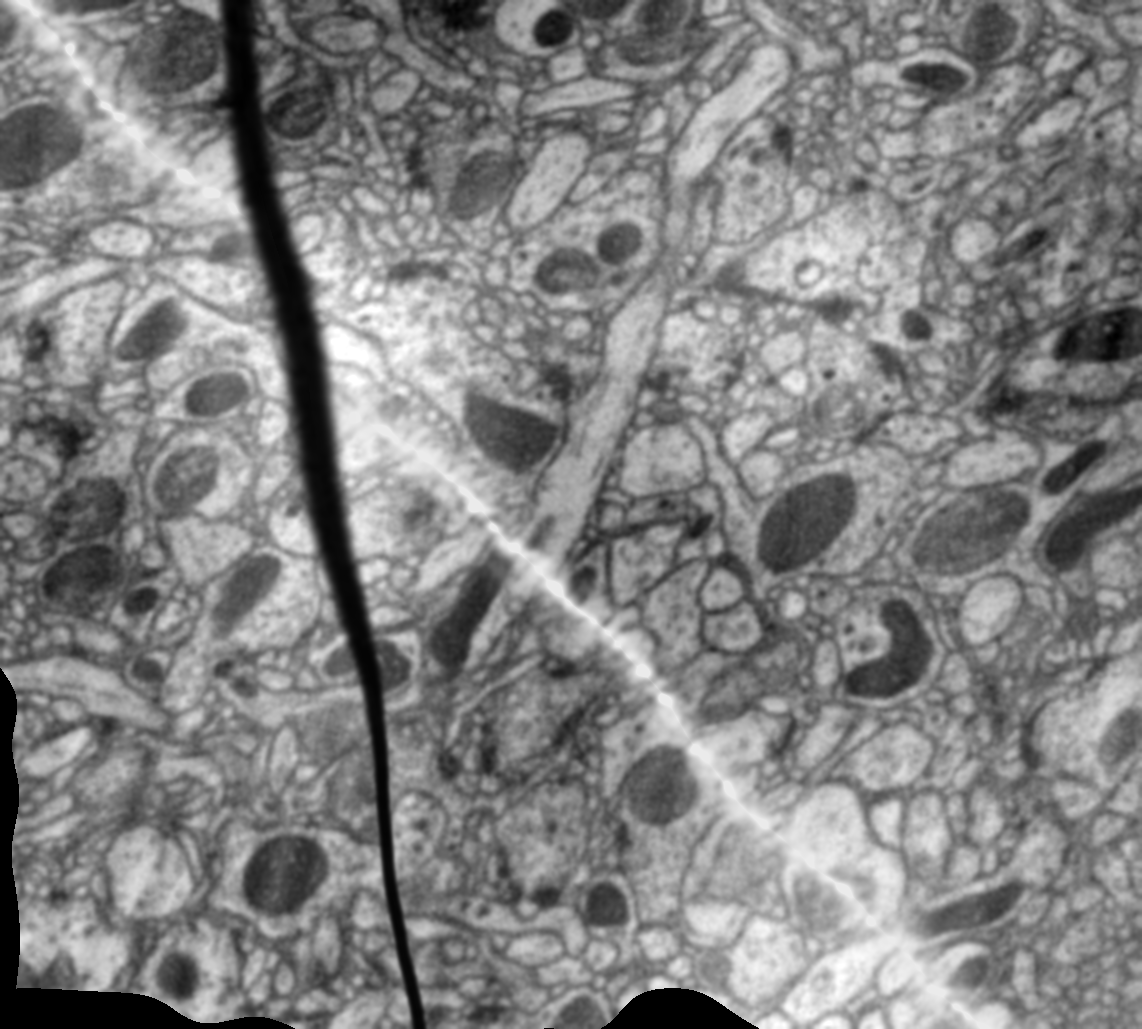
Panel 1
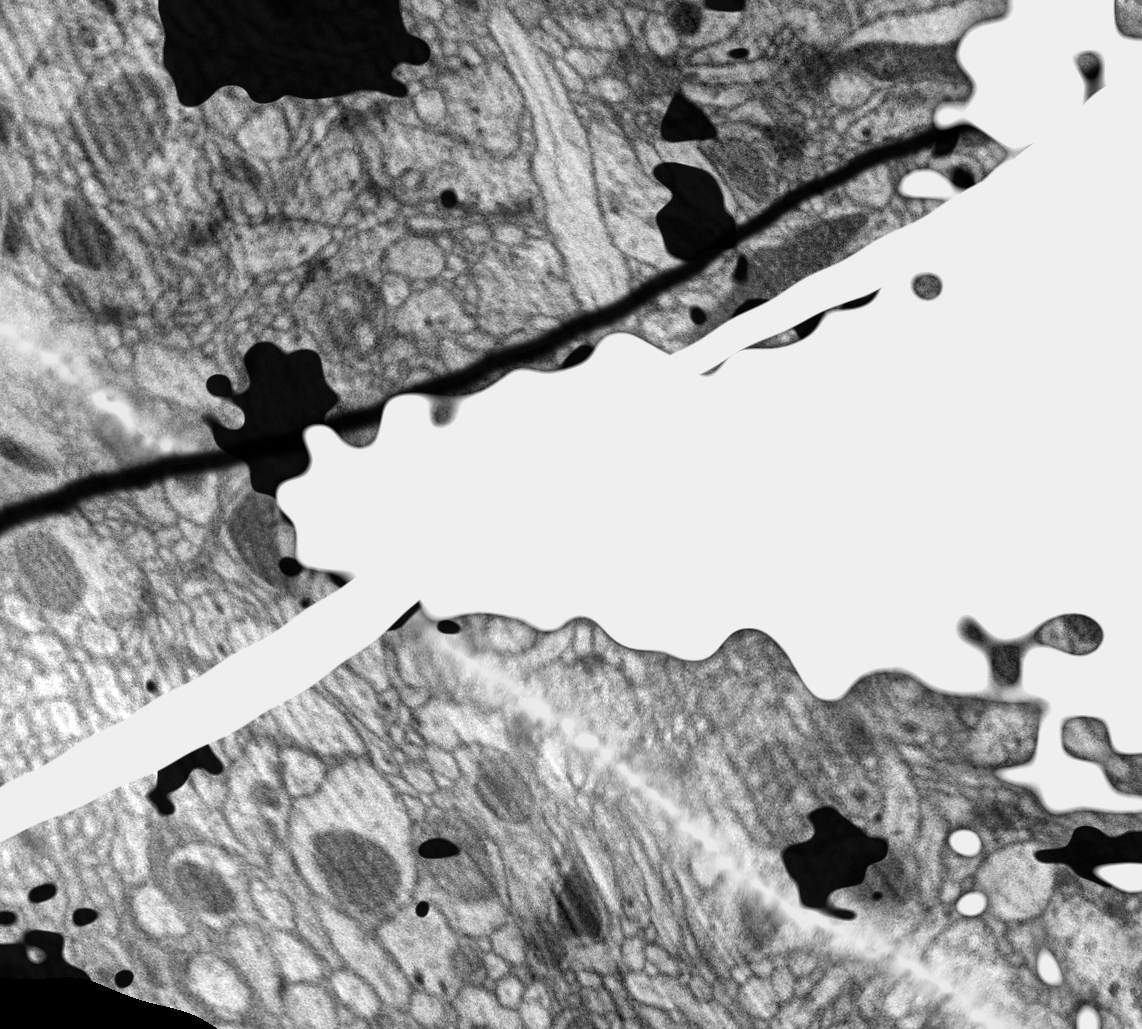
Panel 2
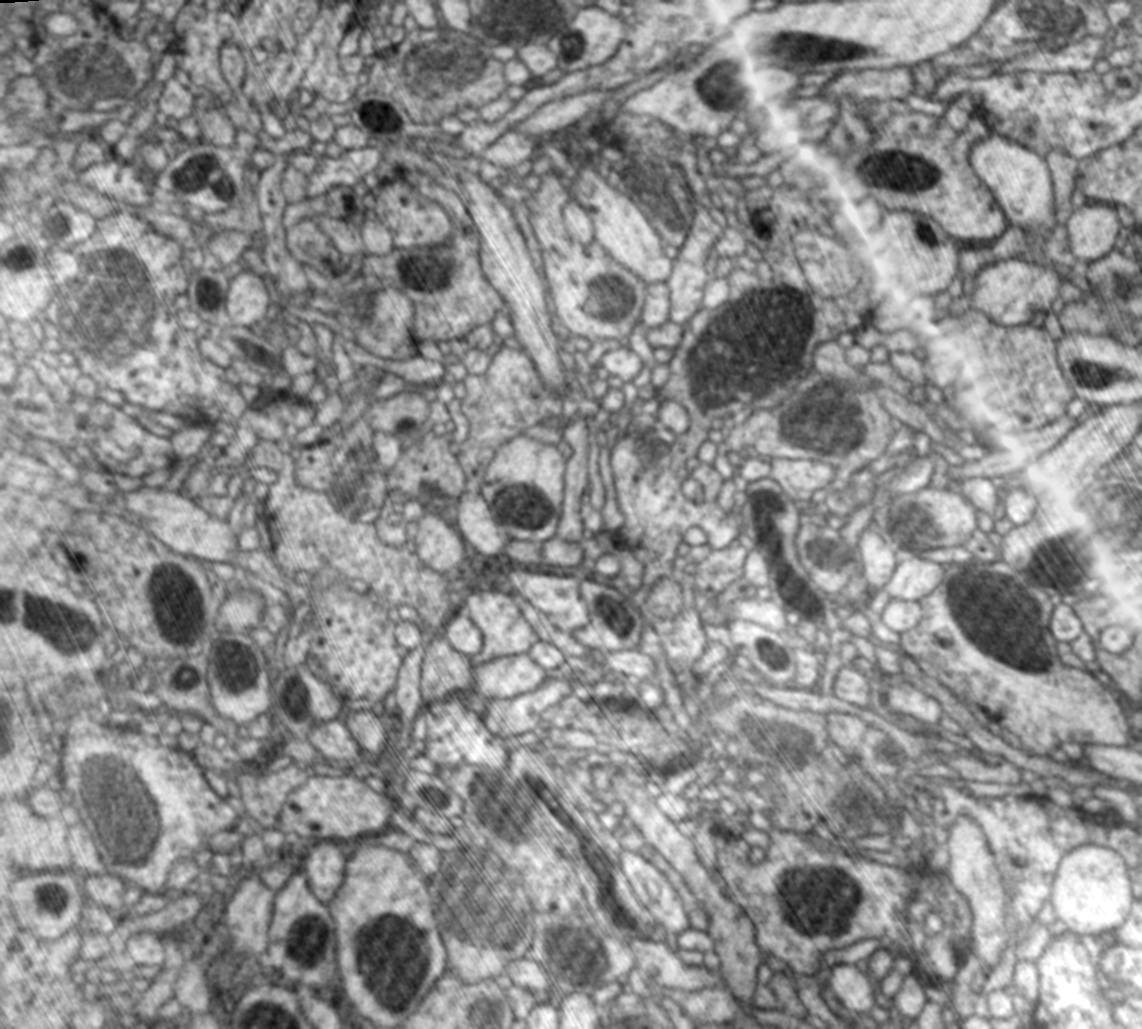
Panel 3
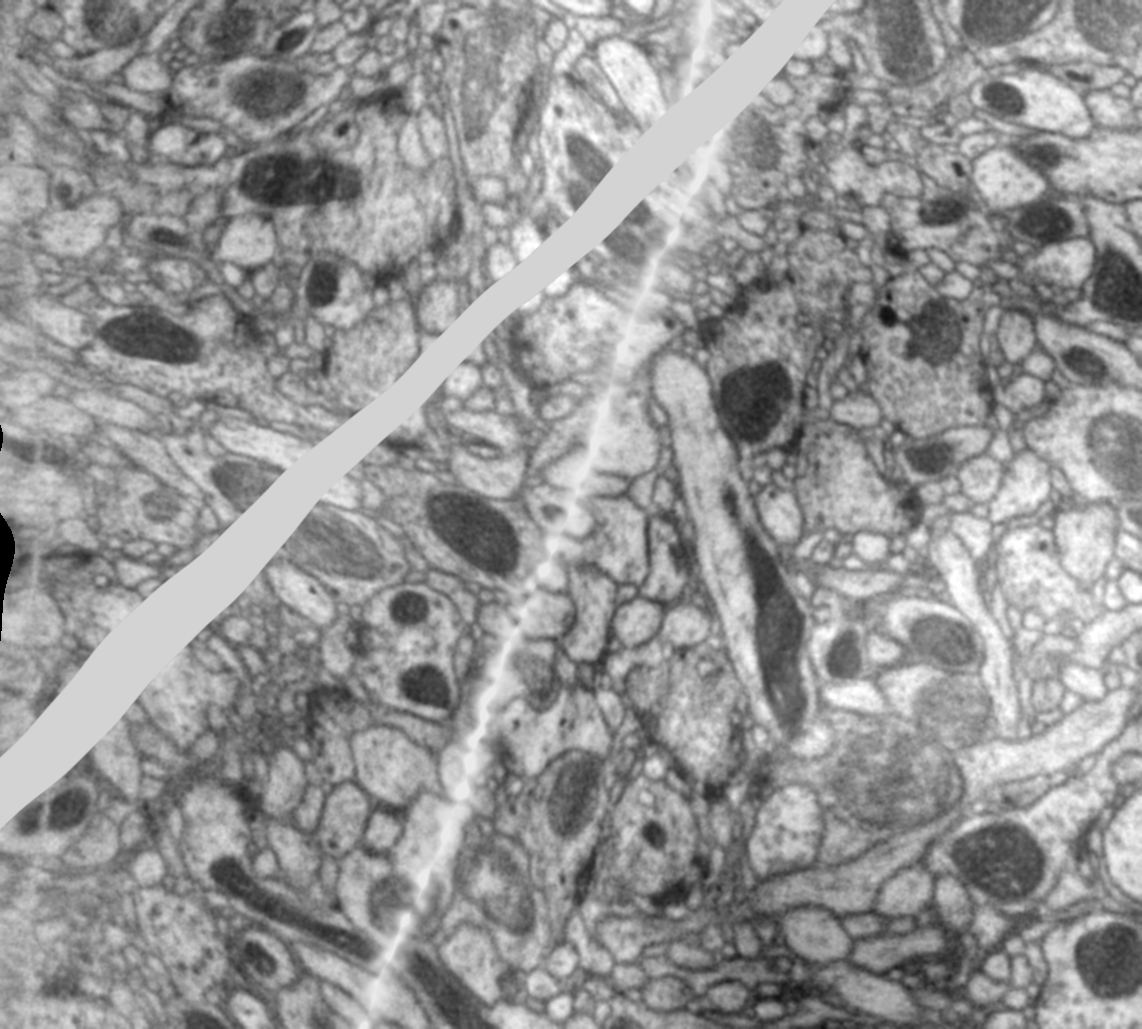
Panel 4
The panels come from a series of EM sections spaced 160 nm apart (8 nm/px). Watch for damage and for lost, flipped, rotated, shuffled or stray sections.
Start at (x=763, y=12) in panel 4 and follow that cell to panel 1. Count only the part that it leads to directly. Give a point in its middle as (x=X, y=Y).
(x=394, y=93)

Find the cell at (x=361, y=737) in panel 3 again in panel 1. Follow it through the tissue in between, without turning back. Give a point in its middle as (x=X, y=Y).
(x=824, y=671)

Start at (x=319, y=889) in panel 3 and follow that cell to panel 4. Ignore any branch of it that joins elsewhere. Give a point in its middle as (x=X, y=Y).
(x=383, y=831)

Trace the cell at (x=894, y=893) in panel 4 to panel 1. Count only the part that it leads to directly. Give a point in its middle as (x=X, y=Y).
(x=365, y=915)

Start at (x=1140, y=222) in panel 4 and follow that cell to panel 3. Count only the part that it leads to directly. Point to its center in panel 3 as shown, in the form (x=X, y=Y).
(x=1092, y=233)

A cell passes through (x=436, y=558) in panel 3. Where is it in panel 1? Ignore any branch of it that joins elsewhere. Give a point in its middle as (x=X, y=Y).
(x=759, y=472)

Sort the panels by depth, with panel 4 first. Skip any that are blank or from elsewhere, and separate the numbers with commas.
4, 1, 2, 3

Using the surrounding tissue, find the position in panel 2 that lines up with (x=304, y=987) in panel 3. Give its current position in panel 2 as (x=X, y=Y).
(x=255, y=868)

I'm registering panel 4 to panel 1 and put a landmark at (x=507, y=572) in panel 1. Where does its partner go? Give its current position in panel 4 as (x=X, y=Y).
(x=742, y=554)

